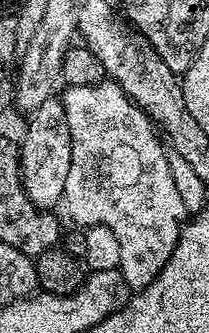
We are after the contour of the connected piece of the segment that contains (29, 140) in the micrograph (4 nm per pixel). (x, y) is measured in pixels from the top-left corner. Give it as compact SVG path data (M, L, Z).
M57 96L44 99L44 103L40 103L40 107L36 107L28 115L27 121L30 122L26 125L26 134L23 135L22 139L20 138L21 153L19 155L19 167L21 169L23 189L27 193L28 199L31 200L32 204L34 204L37 209L53 210L55 208L54 204L59 204L59 202L62 201L64 183L68 183L68 167L72 163L72 135L68 132L68 115L64 115L64 103Z

